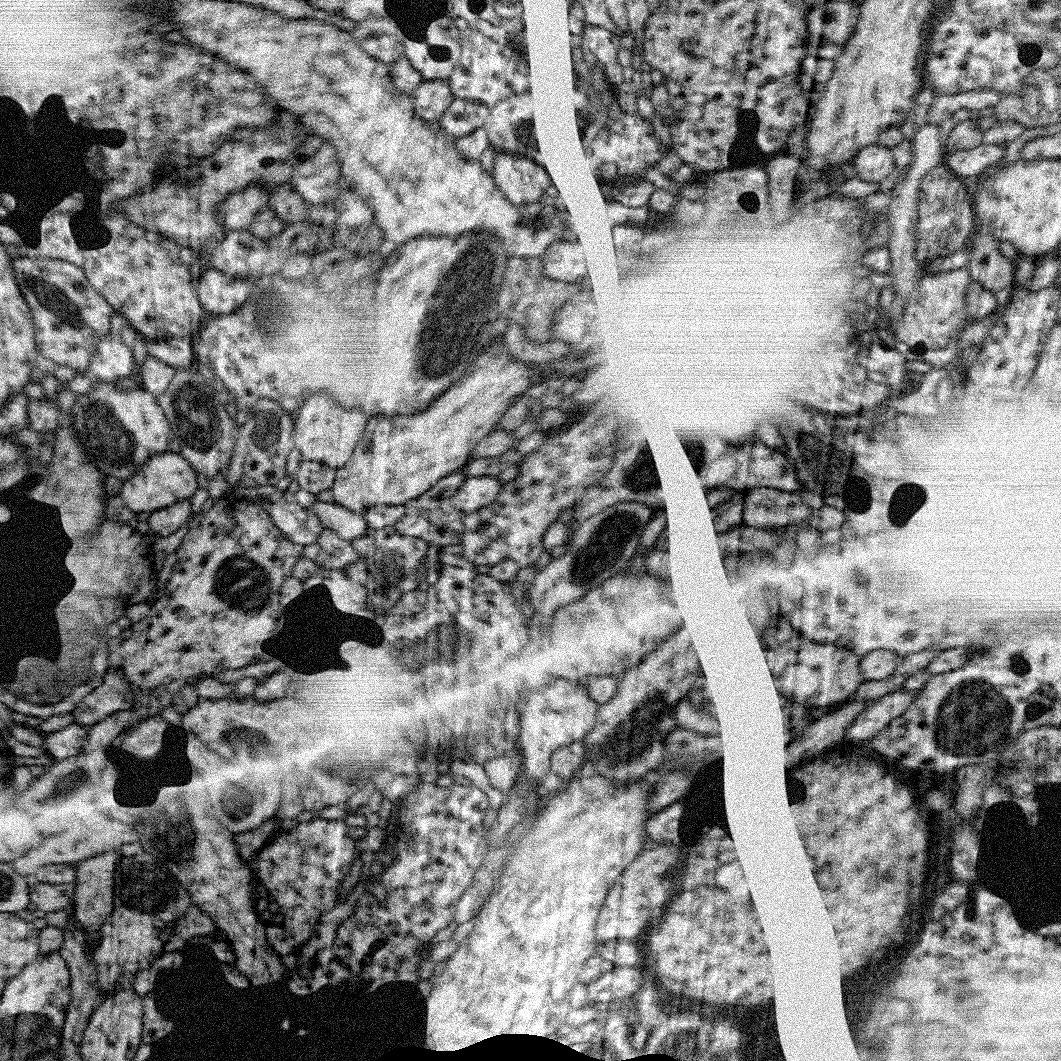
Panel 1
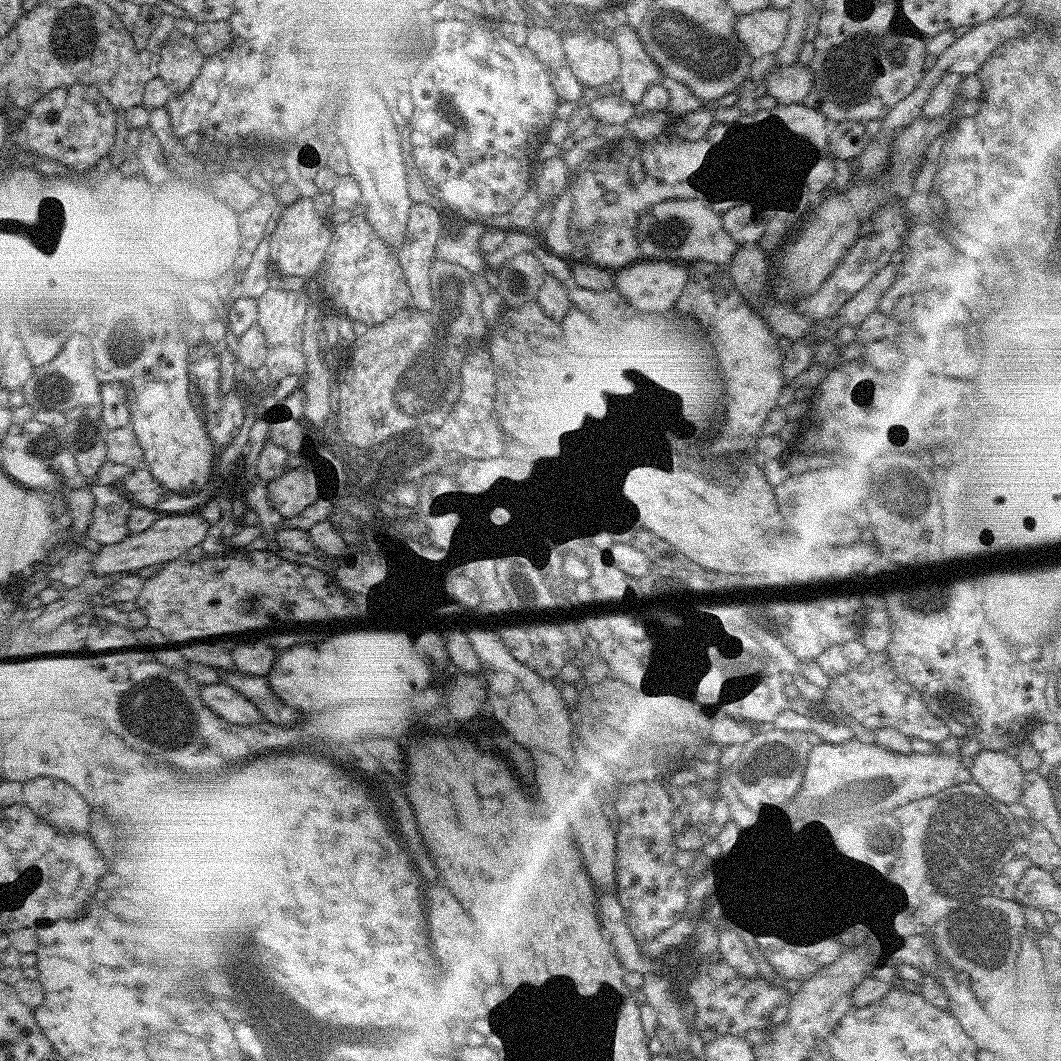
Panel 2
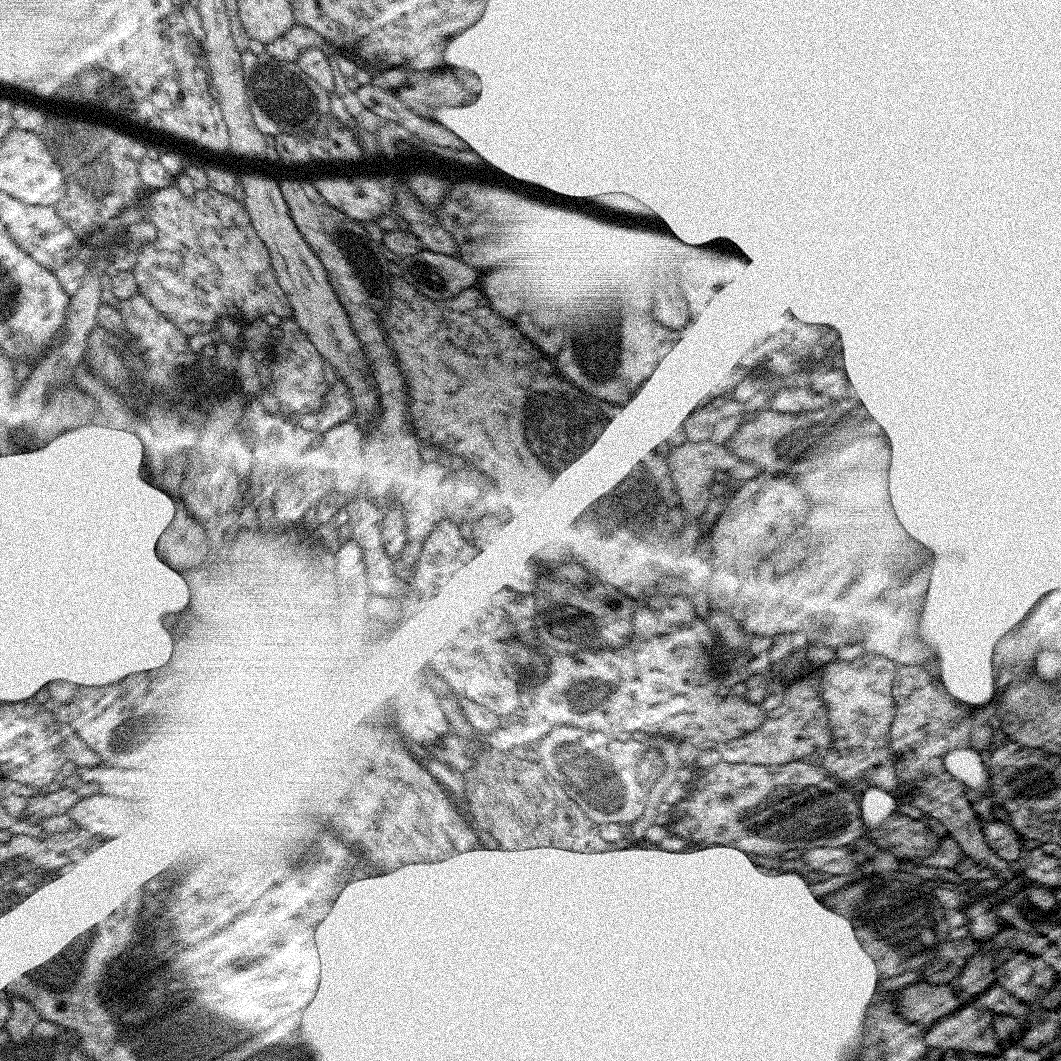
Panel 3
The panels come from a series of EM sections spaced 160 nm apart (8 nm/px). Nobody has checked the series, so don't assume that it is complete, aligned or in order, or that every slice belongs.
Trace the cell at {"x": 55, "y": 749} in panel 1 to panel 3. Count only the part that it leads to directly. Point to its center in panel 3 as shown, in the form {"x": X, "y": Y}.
{"x": 1003, "y": 839}

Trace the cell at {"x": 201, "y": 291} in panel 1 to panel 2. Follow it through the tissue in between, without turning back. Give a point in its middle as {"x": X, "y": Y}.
{"x": 960, "y": 352}

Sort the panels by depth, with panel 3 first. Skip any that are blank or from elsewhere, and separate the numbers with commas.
3, 2, 1

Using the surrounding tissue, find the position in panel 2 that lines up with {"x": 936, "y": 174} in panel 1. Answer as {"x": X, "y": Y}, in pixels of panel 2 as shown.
{"x": 298, "y": 199}

